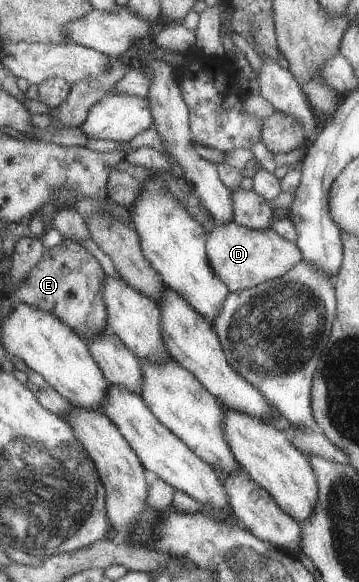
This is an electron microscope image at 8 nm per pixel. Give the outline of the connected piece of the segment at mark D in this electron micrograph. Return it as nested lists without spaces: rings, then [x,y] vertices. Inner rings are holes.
[[[233,220],[208,232],[206,256],[214,272],[229,288],[229,292],[245,291],[264,282],[278,279],[302,260],[304,254],[294,242],[289,242],[270,230],[250,230]]]

